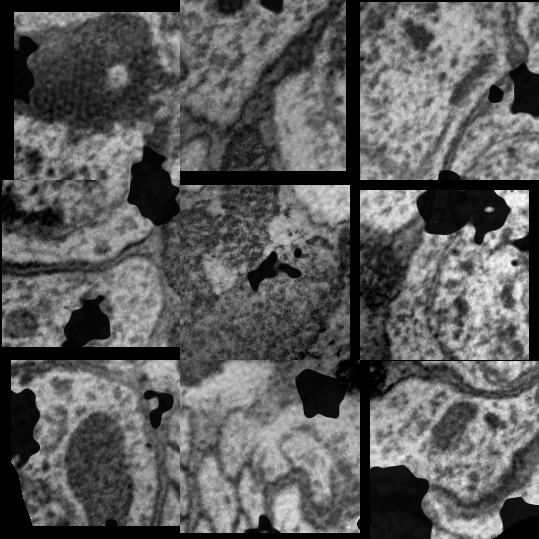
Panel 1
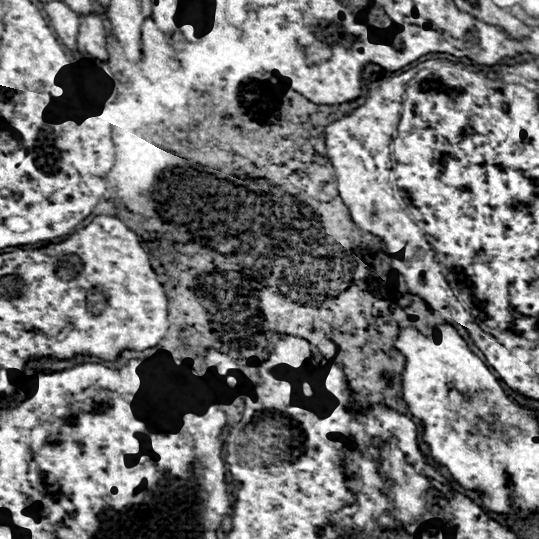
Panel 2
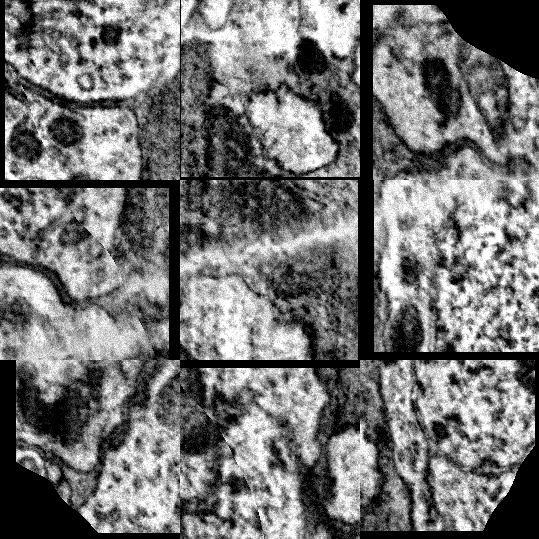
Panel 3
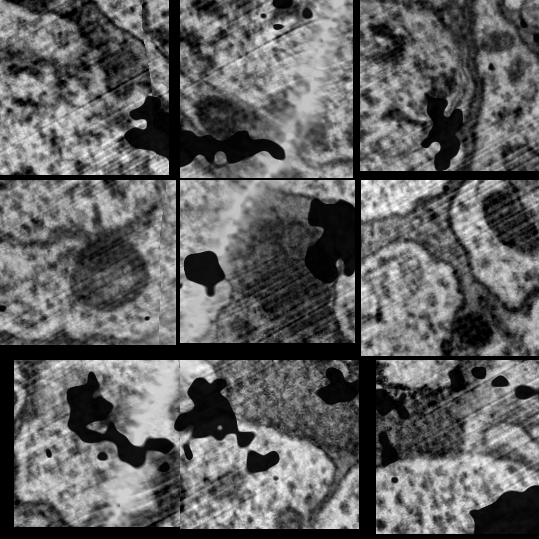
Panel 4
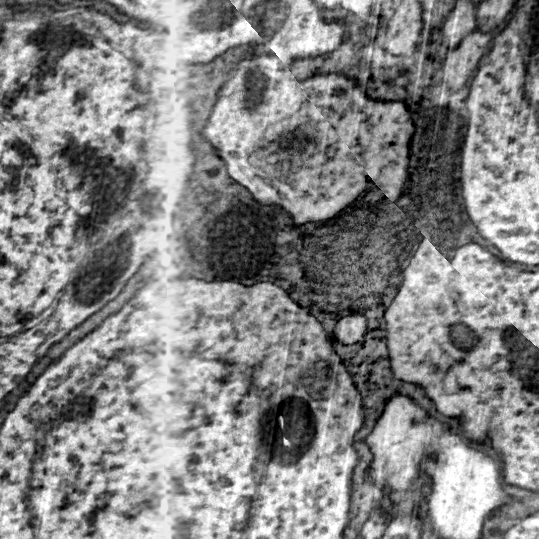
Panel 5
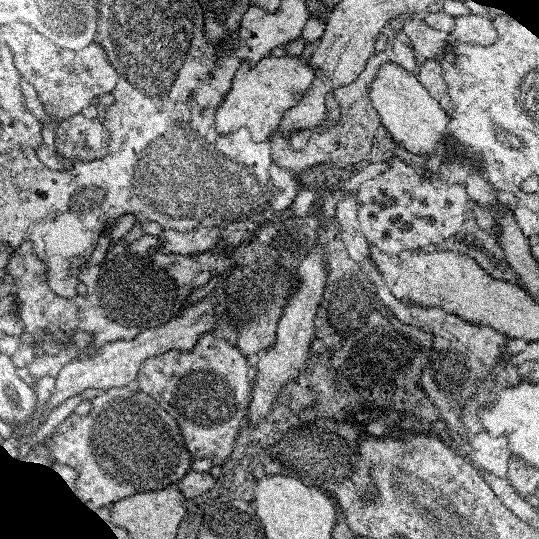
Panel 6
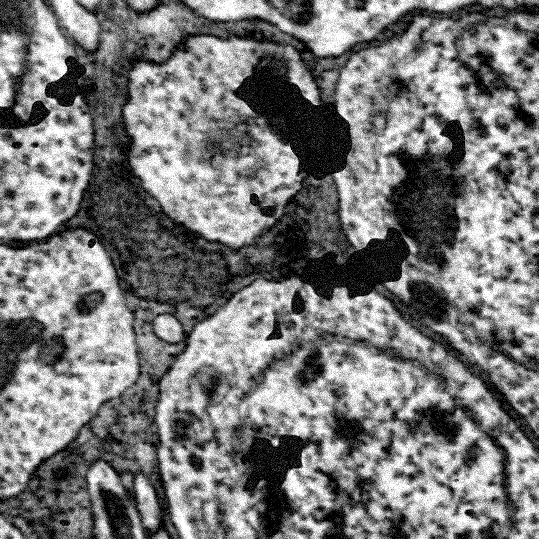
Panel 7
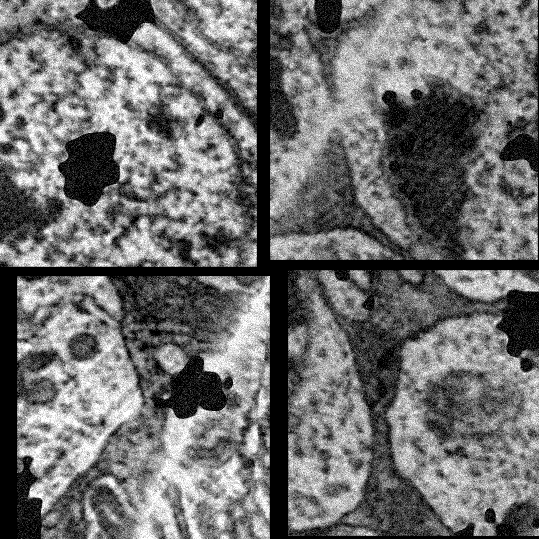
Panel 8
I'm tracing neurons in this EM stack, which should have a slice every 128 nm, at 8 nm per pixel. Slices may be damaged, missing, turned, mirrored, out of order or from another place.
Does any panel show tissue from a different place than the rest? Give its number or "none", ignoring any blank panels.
6

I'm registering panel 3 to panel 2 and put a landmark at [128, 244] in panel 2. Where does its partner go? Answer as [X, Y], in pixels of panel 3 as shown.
[141, 146]

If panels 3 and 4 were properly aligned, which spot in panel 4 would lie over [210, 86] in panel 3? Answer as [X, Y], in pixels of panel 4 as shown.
[412, 402]

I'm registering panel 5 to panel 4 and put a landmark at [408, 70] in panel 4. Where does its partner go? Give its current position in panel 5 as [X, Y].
[55, 82]

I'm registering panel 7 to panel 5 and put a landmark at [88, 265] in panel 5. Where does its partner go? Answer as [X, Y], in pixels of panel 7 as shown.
[437, 287]

